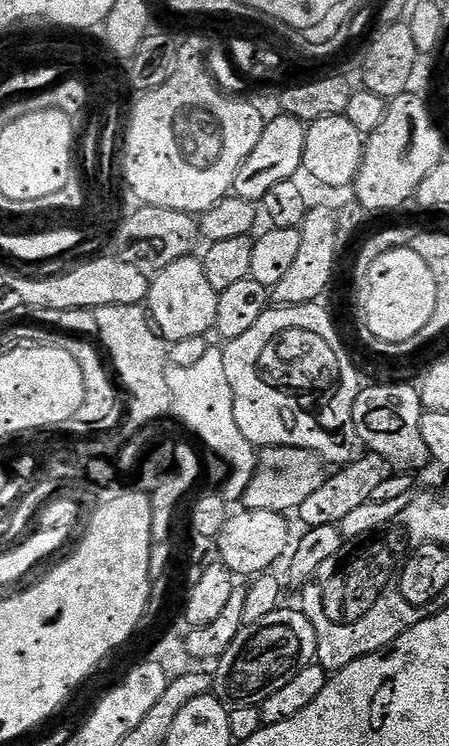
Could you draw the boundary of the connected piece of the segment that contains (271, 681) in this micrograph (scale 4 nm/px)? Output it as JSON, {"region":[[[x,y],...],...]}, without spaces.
{"region":[[[287,606],[277,608],[274,614],[266,614],[262,622],[251,626],[241,627],[238,638],[225,650],[222,657],[222,664],[228,667],[228,673],[224,676],[224,684],[228,687],[229,701],[240,706],[262,706],[266,698],[278,694],[278,690],[283,690],[287,684],[294,682],[302,670],[306,670],[310,665],[317,663],[316,659],[316,634],[310,618],[304,616],[303,611]]]}

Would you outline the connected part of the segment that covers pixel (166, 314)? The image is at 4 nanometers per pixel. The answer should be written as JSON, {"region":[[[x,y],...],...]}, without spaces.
{"region":[[[190,255],[160,268],[158,274],[160,277],[157,280],[155,277],[151,283],[146,304],[150,309],[151,323],[158,329],[159,335],[163,339],[165,336],[168,342],[208,336],[216,326],[220,293],[214,290],[214,286],[210,286],[203,259]]]}

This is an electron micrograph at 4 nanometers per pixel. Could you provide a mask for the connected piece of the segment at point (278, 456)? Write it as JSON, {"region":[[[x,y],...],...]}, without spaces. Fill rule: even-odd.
{"region":[[[266,448],[259,453],[256,462],[256,473],[246,486],[243,507],[250,512],[266,510],[288,514],[288,511],[298,510],[314,490],[318,490],[330,475],[325,461],[316,453],[301,448]]]}

